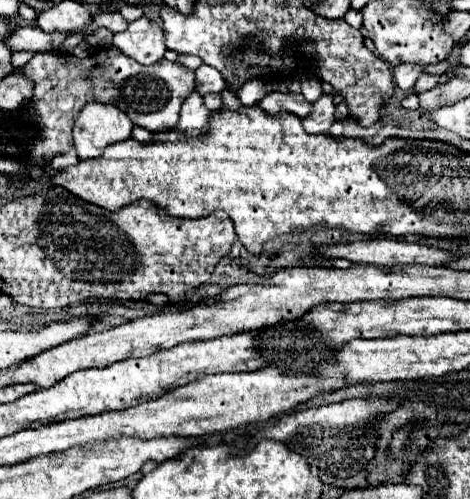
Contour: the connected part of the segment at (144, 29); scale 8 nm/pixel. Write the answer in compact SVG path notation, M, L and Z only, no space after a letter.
M141 17L129 23L129 29L115 33L113 47L117 47L123 55L135 59L141 65L153 65L163 59L165 53L165 35L159 23Z

